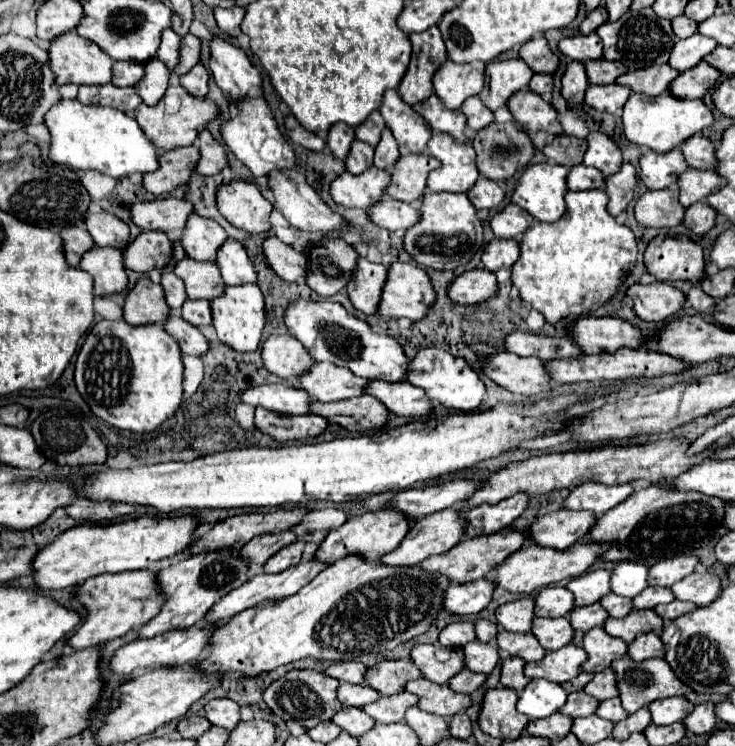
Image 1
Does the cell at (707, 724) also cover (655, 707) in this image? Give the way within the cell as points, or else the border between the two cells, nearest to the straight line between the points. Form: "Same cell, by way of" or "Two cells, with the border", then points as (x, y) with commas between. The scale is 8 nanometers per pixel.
Two cells, with the border (683, 722), (683, 720), (689, 714), (691, 714), (691, 712), (693, 712), (693, 710), (695, 709), (695, 705)

